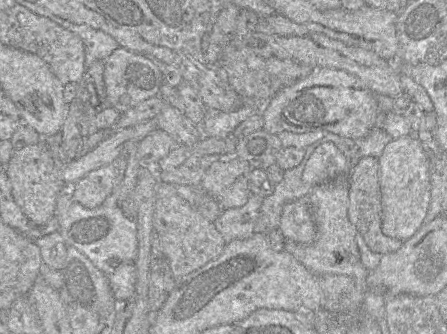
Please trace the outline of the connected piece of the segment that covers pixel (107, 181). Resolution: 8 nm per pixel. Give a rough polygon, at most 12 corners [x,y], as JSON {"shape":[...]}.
{"shape":[[113,165],[89,172],[72,185],[73,199],[97,208],[111,194]]}

